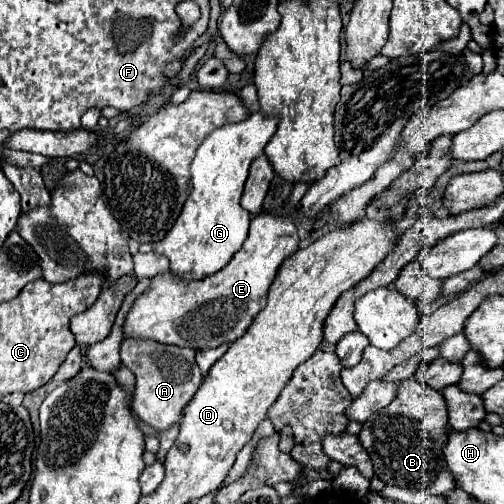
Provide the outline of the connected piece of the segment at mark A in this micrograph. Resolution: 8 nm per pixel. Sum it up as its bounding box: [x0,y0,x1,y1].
[120,340,202,432]

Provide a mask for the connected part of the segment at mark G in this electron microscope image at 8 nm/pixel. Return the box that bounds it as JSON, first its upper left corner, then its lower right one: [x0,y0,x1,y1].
[154,110,276,280]

